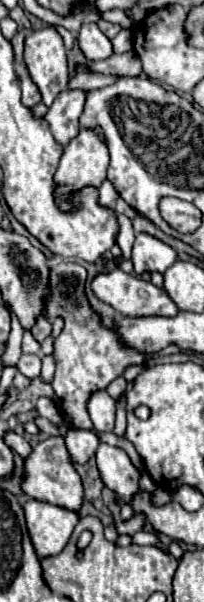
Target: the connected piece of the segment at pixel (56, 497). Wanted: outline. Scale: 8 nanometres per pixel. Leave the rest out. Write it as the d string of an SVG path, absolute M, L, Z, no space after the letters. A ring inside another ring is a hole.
M46 437L42 439L34 451L30 453L30 457L26 459L26 479L22 483L24 493L28 495L28 499L36 499L36 501L44 501L44 503L52 503L58 507L64 507L68 511L80 513L82 503L84 503L84 489L82 489L82 481L80 475L76 473L70 453L66 449L64 437Z

